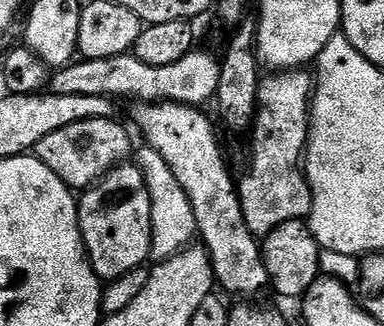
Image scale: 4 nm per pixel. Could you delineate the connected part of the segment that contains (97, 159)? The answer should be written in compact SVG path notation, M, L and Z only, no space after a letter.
M117 118L89 119L76 121L76 125L64 125L64 129L56 129L56 133L48 133L44 141L36 148L36 157L60 181L64 181L71 189L89 189L95 183L106 178L115 167L121 167L131 158L130 135L117 123Z

